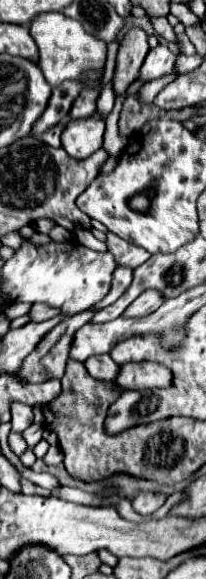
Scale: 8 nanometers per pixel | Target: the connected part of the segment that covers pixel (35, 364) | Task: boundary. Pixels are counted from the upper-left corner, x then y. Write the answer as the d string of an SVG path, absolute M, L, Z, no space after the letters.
M89 309L89 311L77 313L77 315L65 317L63 323L53 327L35 347L35 351L29 353L29 357L25 357L21 373L19 373L21 379L37 383L37 381L45 381L51 377L63 377L65 363L69 359L71 341L75 337L77 329L83 327L85 323L89 323L95 313L97 311Z

